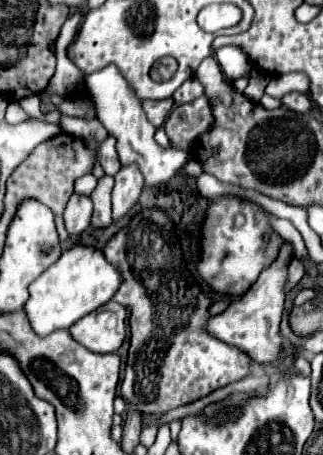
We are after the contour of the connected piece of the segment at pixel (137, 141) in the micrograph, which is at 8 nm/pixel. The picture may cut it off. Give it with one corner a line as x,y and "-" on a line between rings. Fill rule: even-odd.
111,64
99,72
89,74
87,78
87,90
91,92
91,98
95,100
97,118
103,122
105,130
117,140
117,152
123,166
137,164
145,178
145,188
155,188
165,182
169,182
177,170
187,162
187,151
175,147
161,148
153,134
155,128
145,118
145,112
141,110
141,100
135,98
131,88
127,86
127,80
123,74

